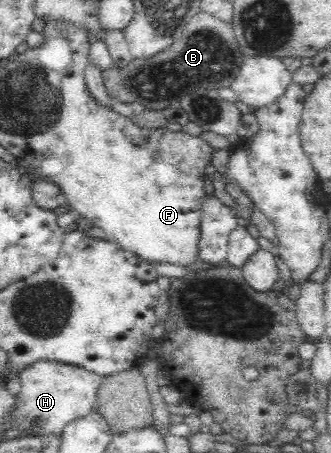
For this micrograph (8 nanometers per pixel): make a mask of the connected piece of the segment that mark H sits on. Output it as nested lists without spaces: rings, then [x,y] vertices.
[[[37,360],[19,372],[21,387],[17,393],[17,428],[34,436],[62,434],[66,424],[89,415],[97,400],[104,376],[76,364],[60,360]]]

